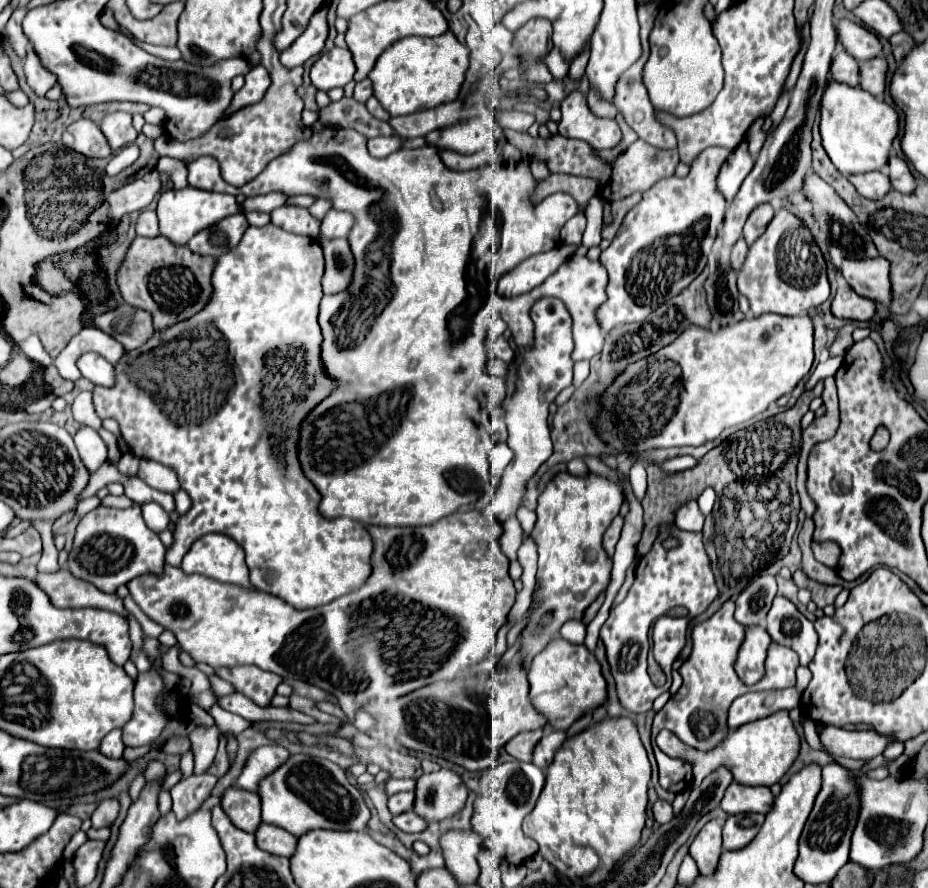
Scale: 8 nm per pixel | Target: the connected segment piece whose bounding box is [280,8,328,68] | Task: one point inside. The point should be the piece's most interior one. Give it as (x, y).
(312, 42)

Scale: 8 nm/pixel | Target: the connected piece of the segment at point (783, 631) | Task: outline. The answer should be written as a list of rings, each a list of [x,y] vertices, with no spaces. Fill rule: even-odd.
[[[782,596],[774,598],[774,604],[768,612],[766,630],[774,642],[798,652],[800,666],[808,666],[808,662],[814,658],[818,642],[814,624],[800,614],[790,600]]]

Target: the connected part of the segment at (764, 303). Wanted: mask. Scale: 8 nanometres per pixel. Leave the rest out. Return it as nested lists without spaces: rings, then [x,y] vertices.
[[[778,210],[766,232],[750,246],[748,258],[738,274],[738,290],[750,302],[754,316],[772,312],[780,316],[802,316],[830,296],[826,262],[810,230],[788,210]]]

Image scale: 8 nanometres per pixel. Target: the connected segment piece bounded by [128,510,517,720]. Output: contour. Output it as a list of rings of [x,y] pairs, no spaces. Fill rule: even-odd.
[[[468,510],[454,512],[432,526],[416,526],[404,530],[368,526],[368,532],[374,540],[374,552],[372,574],[366,584],[352,594],[346,594],[326,606],[312,610],[292,610],[292,606],[272,594],[264,594],[260,590],[244,590],[232,584],[220,584],[198,574],[186,574],[182,568],[174,566],[164,566],[164,572],[160,576],[144,574],[134,578],[132,582],[128,582],[128,590],[134,602],[142,608],[142,612],[156,624],[174,632],[180,648],[188,652],[196,662],[206,662],[212,668],[254,664],[262,670],[282,676],[284,680],[304,680],[334,694],[342,710],[352,720],[358,706],[362,706],[368,698],[378,696],[380,688],[388,686],[388,678],[390,686],[394,686],[394,692],[398,690],[398,694],[394,696],[404,696],[438,680],[452,680],[458,676],[458,672],[476,666],[492,654],[496,634],[506,622],[506,616],[515,603],[517,594],[508,574],[508,558],[500,550],[502,524],[498,522],[498,525],[501,526],[496,528],[494,522],[486,520],[478,510]],[[476,538],[488,542],[488,550],[482,560],[470,560],[462,554],[462,548]],[[398,648],[408,648],[408,658],[404,660],[406,668],[398,668],[396,676],[390,674],[390,666],[382,666],[384,670],[376,670],[380,662],[394,662],[392,658],[398,658]]]

